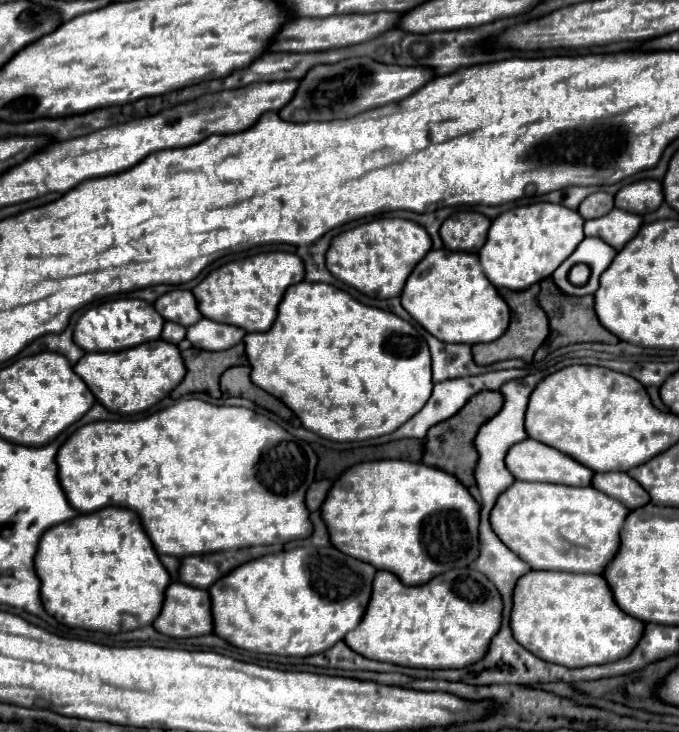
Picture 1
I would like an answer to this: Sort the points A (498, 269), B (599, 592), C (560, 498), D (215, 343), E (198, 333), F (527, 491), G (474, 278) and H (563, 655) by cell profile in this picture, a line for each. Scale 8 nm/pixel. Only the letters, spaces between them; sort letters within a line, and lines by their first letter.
A
B H
C F
D E
G

